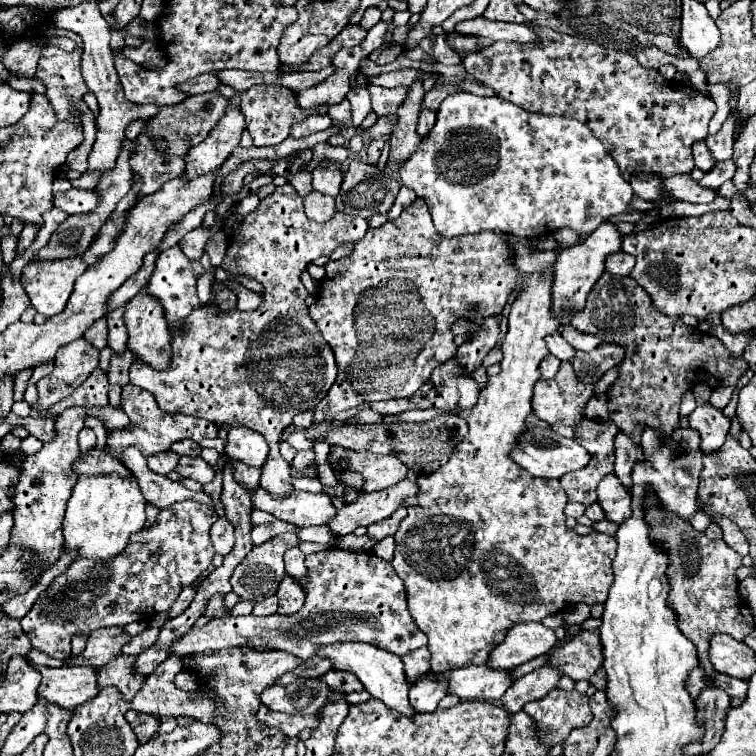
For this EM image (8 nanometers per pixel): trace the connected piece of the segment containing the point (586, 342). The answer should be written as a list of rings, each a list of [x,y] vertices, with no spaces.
[[[564,327],[562,329],[562,337],[578,351],[592,351],[594,347],[598,347],[602,341],[596,337],[596,335],[588,335],[588,333],[582,333],[574,327]]]

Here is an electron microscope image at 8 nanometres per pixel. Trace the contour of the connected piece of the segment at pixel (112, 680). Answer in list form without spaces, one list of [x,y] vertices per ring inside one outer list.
[[[120,655],[112,659],[108,665],[104,665],[98,673],[100,679],[100,689],[104,687],[118,687],[118,691],[124,695],[124,699],[132,701],[136,691],[142,687],[144,679],[134,675],[134,661],[136,657],[132,655]]]

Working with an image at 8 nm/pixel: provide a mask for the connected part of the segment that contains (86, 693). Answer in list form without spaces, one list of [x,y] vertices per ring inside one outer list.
[[[32,661],[28,663],[40,671],[42,683],[38,687],[38,695],[48,703],[56,703],[58,707],[68,709],[86,703],[88,699],[92,699],[92,695],[98,693],[96,671],[92,667],[74,665],[74,667],[50,669],[34,665]]]

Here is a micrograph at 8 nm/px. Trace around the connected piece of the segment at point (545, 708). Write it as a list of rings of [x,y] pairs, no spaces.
[[[552,689],[544,699],[526,703],[524,711],[532,717],[540,741],[548,747],[562,743],[572,729],[584,727],[592,719],[588,697],[562,689]]]

